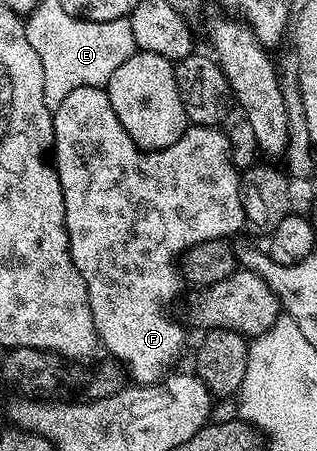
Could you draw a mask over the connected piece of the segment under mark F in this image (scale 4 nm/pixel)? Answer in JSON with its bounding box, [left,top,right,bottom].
[53,86,245,384]

